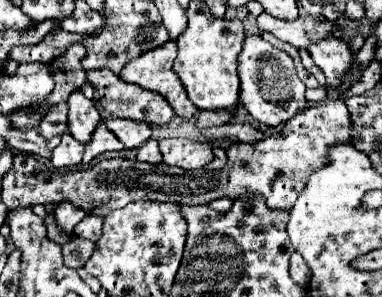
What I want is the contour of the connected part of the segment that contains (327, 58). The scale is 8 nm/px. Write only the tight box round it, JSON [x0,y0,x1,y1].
[308,37,354,87]

